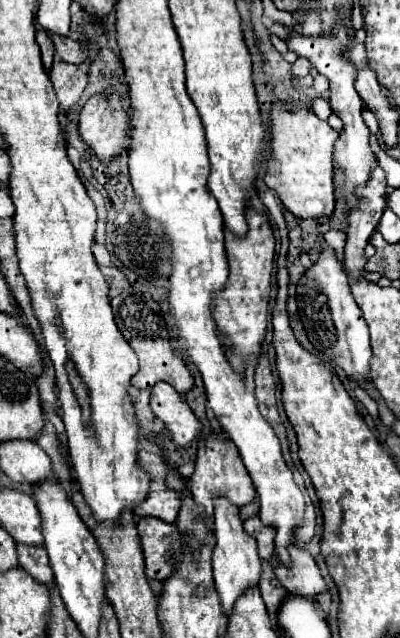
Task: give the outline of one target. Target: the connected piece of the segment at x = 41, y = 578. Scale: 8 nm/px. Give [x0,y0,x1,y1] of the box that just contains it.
[16,544,52,584]

